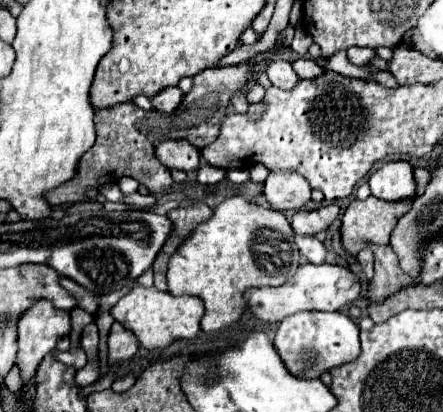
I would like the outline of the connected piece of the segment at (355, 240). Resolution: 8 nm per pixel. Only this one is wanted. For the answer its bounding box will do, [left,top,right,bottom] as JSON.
[340,197,412,257]

